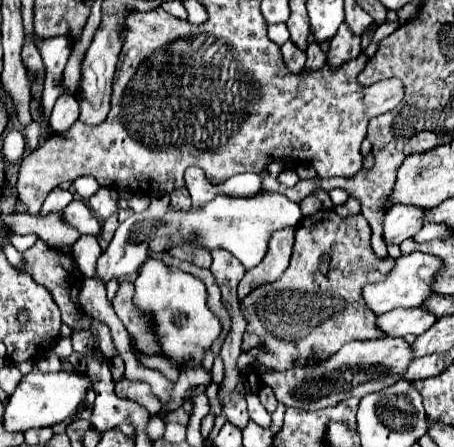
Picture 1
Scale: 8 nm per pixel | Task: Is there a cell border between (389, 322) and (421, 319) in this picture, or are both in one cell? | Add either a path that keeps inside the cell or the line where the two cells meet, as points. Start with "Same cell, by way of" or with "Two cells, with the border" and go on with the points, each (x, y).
Same cell, by way of (406, 317)

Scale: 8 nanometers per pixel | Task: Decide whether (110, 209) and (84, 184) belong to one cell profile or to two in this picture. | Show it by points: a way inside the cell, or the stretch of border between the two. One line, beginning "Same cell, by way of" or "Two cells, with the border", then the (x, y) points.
Two cells, with the border (88, 201), (89, 198), (92, 197), (92, 195), (95, 195), (97, 193), (97, 190), (101, 186)

